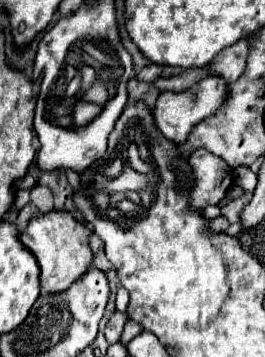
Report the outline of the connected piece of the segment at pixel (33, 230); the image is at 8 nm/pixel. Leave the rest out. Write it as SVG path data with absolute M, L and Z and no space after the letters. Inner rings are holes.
M50 211L30 219L28 227L20 233L20 241L36 257L42 293L66 291L78 277L82 277L82 273L86 273L92 261L88 237L90 235L84 229L84 225L78 223L68 211Z

